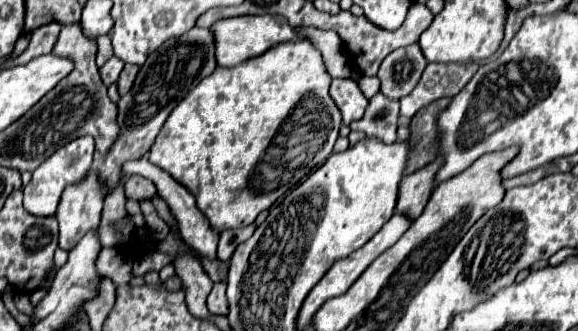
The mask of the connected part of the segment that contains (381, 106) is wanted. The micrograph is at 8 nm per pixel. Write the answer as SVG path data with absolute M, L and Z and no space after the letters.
M377 93L363 115L363 119L353 121L349 127L351 131L363 131L367 137L377 137L383 143L395 143L399 119L399 101L387 99L385 95Z

